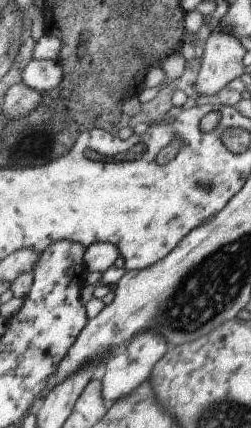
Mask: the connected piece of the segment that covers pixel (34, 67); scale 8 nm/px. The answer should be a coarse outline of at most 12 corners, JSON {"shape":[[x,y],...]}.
{"shape":[[33,59],[22,83],[49,90],[61,82],[59,60]]}

